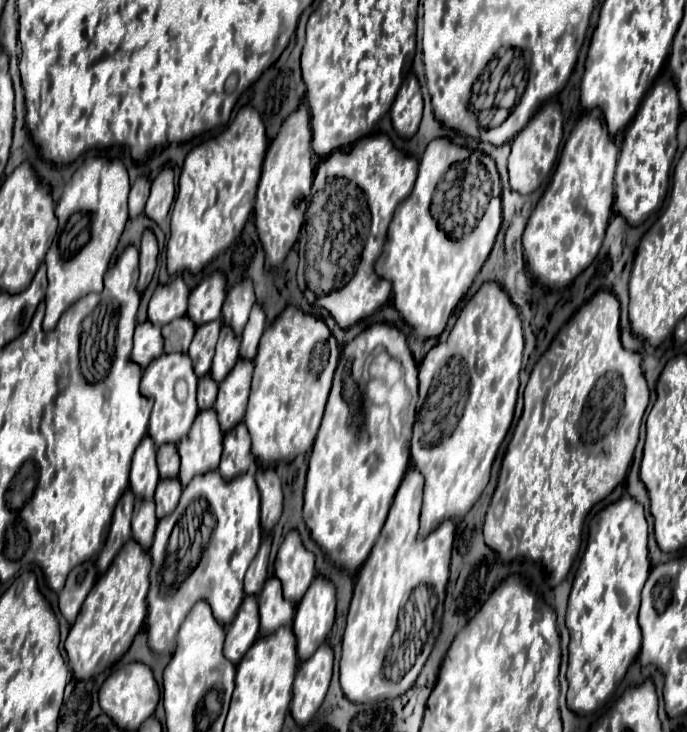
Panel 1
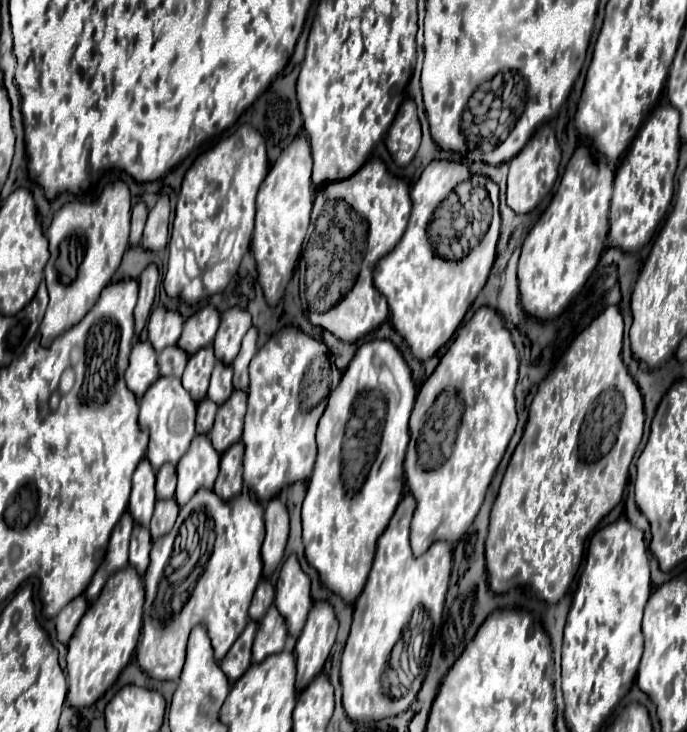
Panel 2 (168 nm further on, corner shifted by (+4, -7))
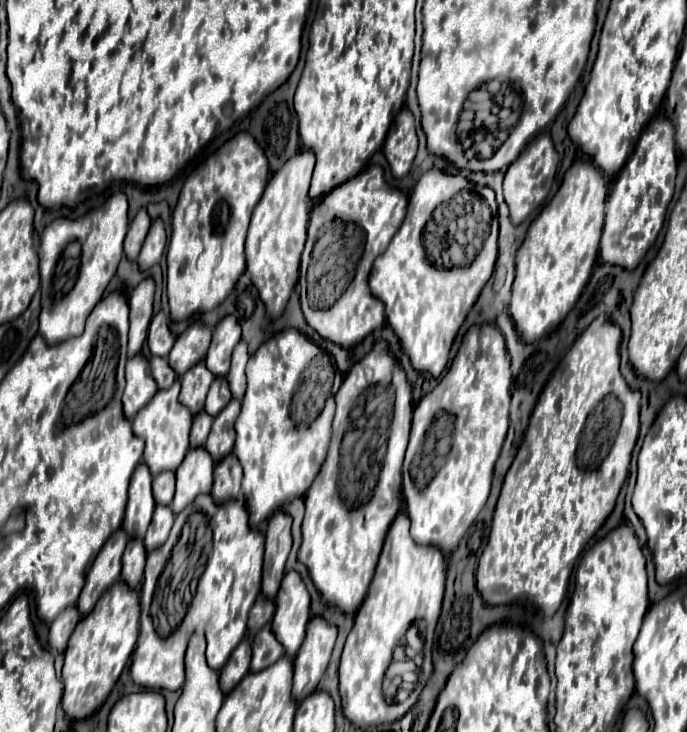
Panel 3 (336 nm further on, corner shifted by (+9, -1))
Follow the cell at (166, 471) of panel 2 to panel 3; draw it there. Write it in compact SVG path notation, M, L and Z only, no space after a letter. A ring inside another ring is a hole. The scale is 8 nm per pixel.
M162 471L154 477L152 481L152 489L154 489L154 499L160 505L170 505L172 497L174 497L174 473L172 471Z

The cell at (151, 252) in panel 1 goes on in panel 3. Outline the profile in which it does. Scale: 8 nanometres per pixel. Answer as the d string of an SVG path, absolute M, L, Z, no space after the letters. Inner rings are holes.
M146 277L130 293L130 333L128 333L128 357L136 355L142 349L142 343L148 333L152 319L152 301L154 301L154 279Z

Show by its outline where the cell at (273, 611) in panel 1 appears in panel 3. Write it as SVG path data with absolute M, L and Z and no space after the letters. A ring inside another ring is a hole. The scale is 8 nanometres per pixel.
M266 623L252 639L252 667L250 669L254 673L258 669L266 669L274 661L278 661L278 657L282 657L282 655L284 655L284 647L272 633L270 623Z

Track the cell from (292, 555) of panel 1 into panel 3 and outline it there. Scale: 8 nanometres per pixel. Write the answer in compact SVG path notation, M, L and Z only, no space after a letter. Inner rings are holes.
M288 571L284 575L274 603L276 603L276 613L272 619L274 635L284 645L286 657L294 659L298 647L304 641L306 623L310 619L310 595L298 571Z

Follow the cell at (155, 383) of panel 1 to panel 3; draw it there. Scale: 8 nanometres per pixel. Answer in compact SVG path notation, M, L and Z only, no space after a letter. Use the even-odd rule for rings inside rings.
M176 379L172 387L158 389L156 395L132 419L134 435L146 441L144 463L148 465L152 475L158 475L162 471L176 471L176 467L182 463L188 451L188 433L192 425L192 413L186 405L180 403L178 395L180 395L180 381Z

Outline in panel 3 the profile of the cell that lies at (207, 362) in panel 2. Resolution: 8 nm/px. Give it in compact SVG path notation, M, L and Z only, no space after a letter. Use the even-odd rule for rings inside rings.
M204 361L196 363L184 375L180 375L180 383L182 383L180 401L192 411L192 415L196 415L198 411L204 409L204 399L206 399L212 379L214 379L214 375L208 371Z

